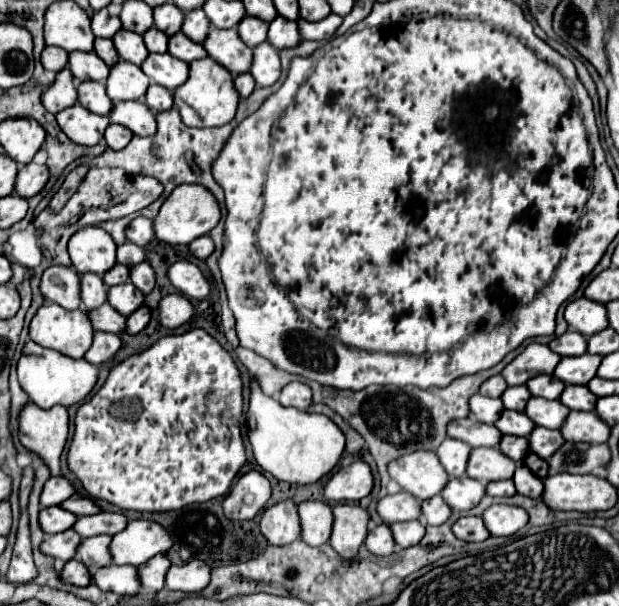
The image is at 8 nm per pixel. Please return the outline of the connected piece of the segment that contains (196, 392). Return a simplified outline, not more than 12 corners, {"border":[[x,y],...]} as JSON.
{"border":[[164,336],[78,408],[92,498],[164,512],[246,462],[240,370]]}

